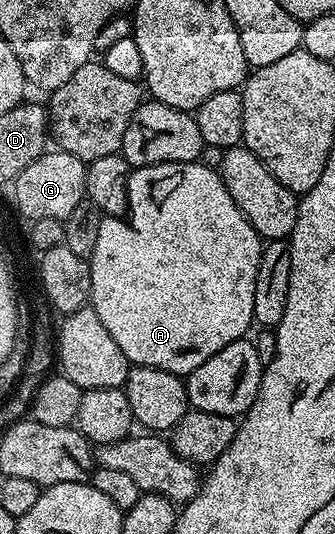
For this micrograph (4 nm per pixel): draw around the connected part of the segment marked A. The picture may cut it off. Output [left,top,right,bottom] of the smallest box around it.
[90,160,262,375]

